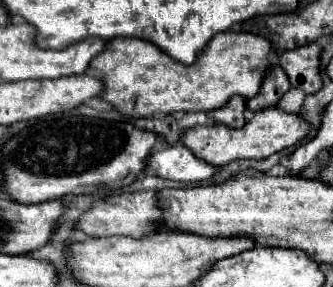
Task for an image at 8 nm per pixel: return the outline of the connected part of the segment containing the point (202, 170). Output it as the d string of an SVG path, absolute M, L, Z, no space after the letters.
M185 145L165 147L151 153L151 159L147 161L147 171L163 179L183 181L183 183L197 183L197 181L209 181L219 169L205 163L203 159L197 159L191 149Z

